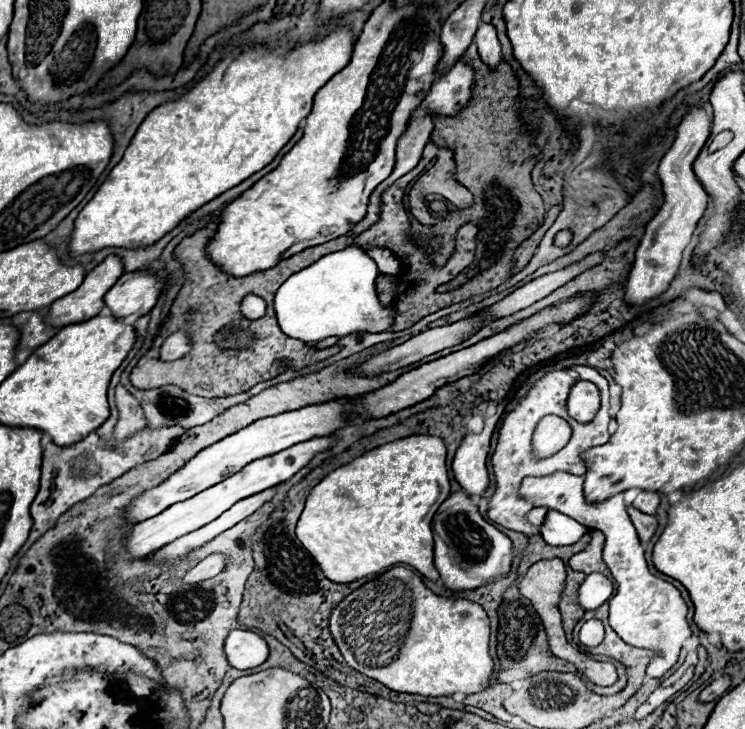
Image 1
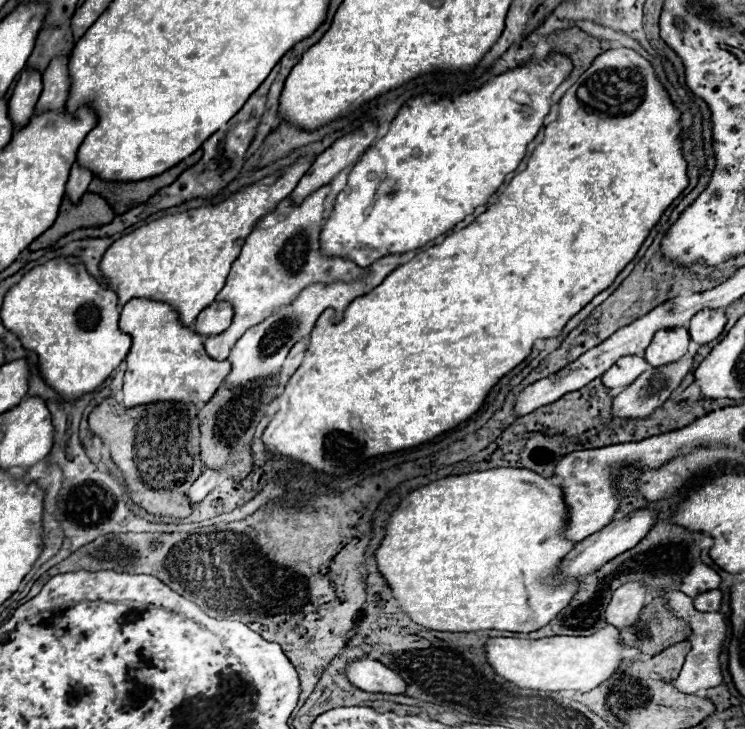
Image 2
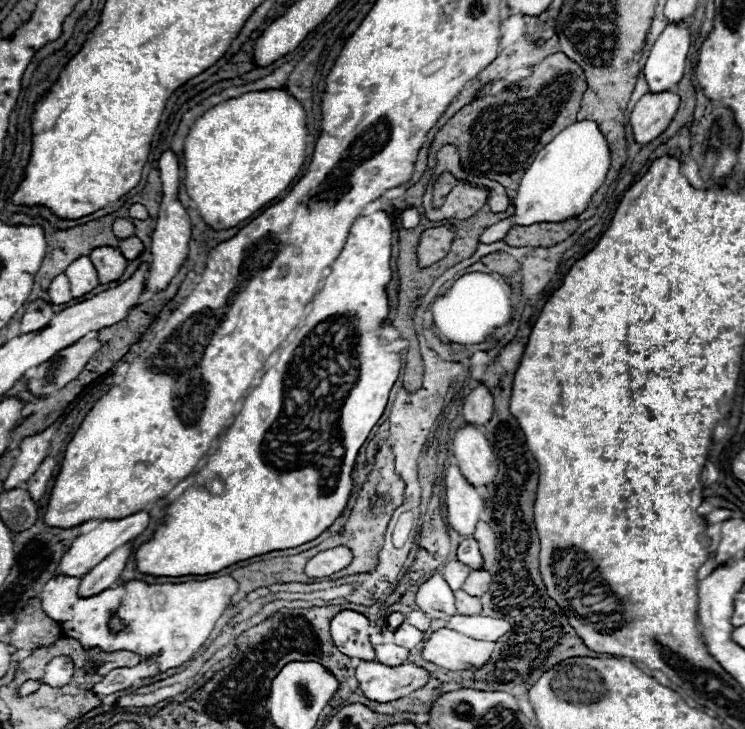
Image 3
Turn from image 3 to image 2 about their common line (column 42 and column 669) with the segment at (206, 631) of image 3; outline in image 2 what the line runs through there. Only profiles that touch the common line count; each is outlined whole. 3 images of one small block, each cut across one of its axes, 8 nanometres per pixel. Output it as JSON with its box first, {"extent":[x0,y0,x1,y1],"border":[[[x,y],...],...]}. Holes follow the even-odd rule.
{"extent":[660,590,728,694],"border":[[[664,590],[664,592],[660,592],[660,596],[664,596],[664,600],[668,602],[668,608],[678,618],[682,618],[692,630],[692,636],[690,636],[692,650],[688,652],[686,662],[682,666],[682,672],[674,680],[674,686],[684,694],[704,694],[708,688],[722,684],[722,672],[720,672],[720,664],[718,664],[718,656],[722,652],[722,642],[726,638],[726,628],[728,628],[724,616],[720,612],[698,612],[698,610],[694,610],[692,598],[688,598],[680,590]]]}

